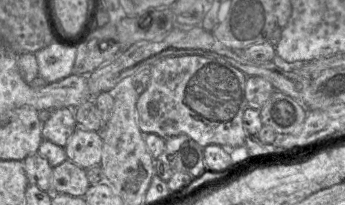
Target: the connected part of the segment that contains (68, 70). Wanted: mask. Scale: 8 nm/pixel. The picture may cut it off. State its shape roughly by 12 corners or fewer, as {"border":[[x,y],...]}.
{"border":[[53,41],[35,53],[48,83],[73,74],[77,48]]}

